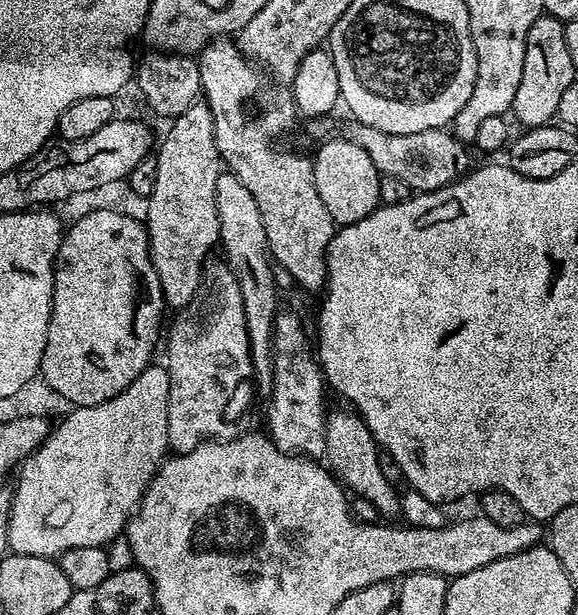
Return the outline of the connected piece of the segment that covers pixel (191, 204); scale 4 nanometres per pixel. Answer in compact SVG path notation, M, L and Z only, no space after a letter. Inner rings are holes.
M204 102L187 106L183 114L172 117L170 124L173 125L162 140L160 137L155 152L159 174L155 190L147 198L149 209L143 215L143 223L149 233L149 257L159 278L164 303L180 310L201 291L209 251L219 244L215 186L223 161L215 142L215 122Z

